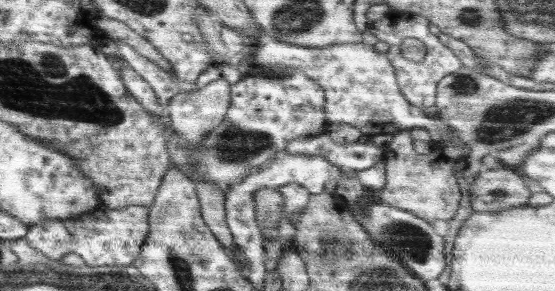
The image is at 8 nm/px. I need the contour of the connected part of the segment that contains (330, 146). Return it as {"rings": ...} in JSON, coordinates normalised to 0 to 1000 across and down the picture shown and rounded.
{"rings":[[[589,457],[555,478],[533,474],[512,519],[526,533],[555,533],[555,540],[573,533],[595,553],[598,567],[627,588],[667,581],[692,546],[690,515],[677,505],[670,485],[652,478],[636,495],[611,495],[595,478]]]}

